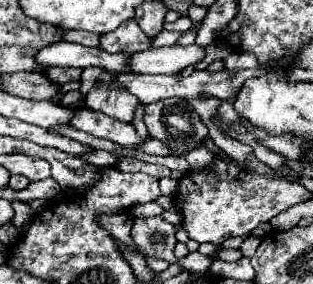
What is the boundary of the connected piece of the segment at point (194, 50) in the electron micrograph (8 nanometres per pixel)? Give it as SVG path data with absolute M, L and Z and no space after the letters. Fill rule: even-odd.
M171 45L171 47L151 47L147 51L131 55L131 69L133 73L181 73L187 67L197 65L205 59L205 47L199 45Z

